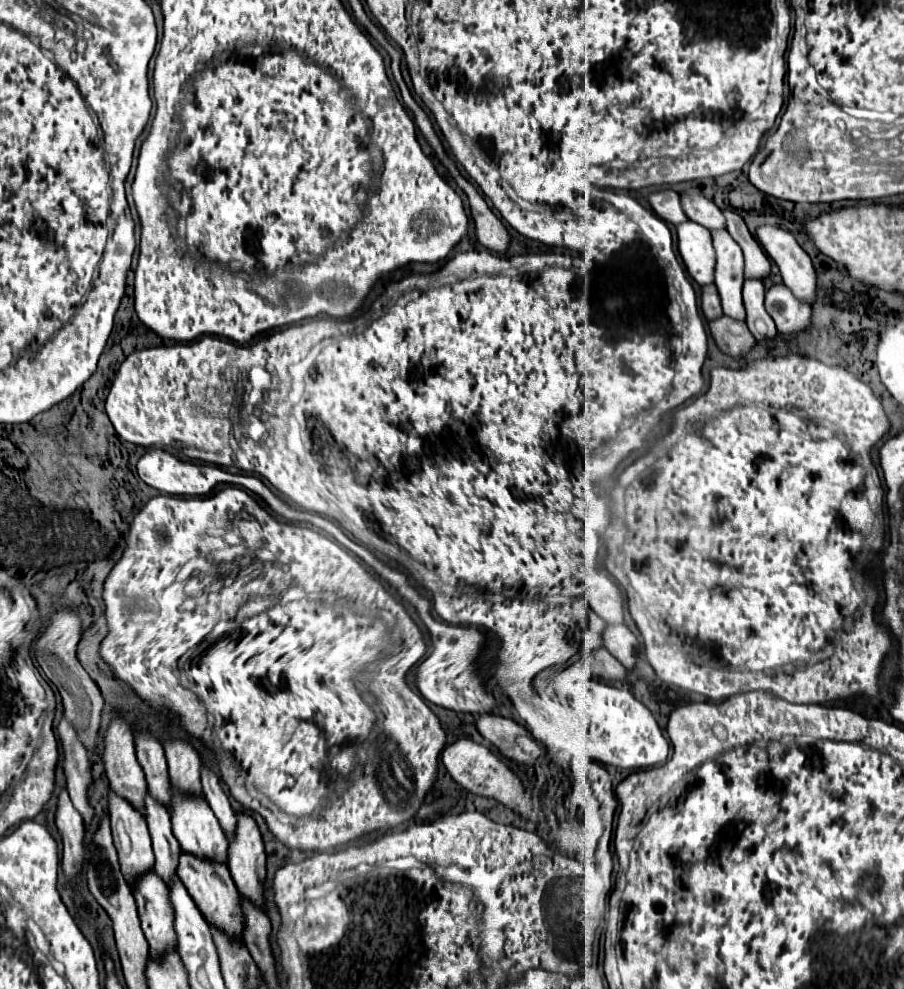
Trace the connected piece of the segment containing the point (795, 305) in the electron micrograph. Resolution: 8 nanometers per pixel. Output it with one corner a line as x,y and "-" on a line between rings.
774,284
766,292
766,310
776,322
778,332
784,336
806,332
810,328
810,306
800,304
784,284

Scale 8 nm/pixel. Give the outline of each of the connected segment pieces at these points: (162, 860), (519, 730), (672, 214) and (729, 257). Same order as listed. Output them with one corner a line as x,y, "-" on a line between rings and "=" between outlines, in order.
150,794
146,796
146,822
148,822
148,830
152,836
152,846
154,846
154,854
156,854
154,872
170,888
170,882
176,876
178,858
180,858
182,848
180,848
176,836
172,834
170,814
166,812
164,806
154,802
=
478,714
476,726
478,726
478,732
486,740
490,740
506,758
510,758
518,764
534,764
534,758
530,754
526,754
520,748
520,744
516,742
518,736
532,738
532,734
522,724
518,724
516,720
496,716
496,714
=
658,190
658,192
654,192
650,196
650,204
652,204
654,212
662,220
666,220
666,222
670,222
674,226
678,226
678,224
682,224
682,222
688,220
688,216
682,210
680,196
674,190
=
712,232
716,248
716,288
722,298
724,314
734,320
746,320
742,304
744,256
728,232

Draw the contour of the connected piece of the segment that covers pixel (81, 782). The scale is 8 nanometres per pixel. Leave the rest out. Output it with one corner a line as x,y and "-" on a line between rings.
62,718
58,726
58,734
64,748
64,772
68,780
68,792
74,808
82,814
84,824
88,828
94,818
94,808
88,800
88,788
92,784
92,762
88,758
86,748
76,740
76,732
72,724
66,722
66,718

